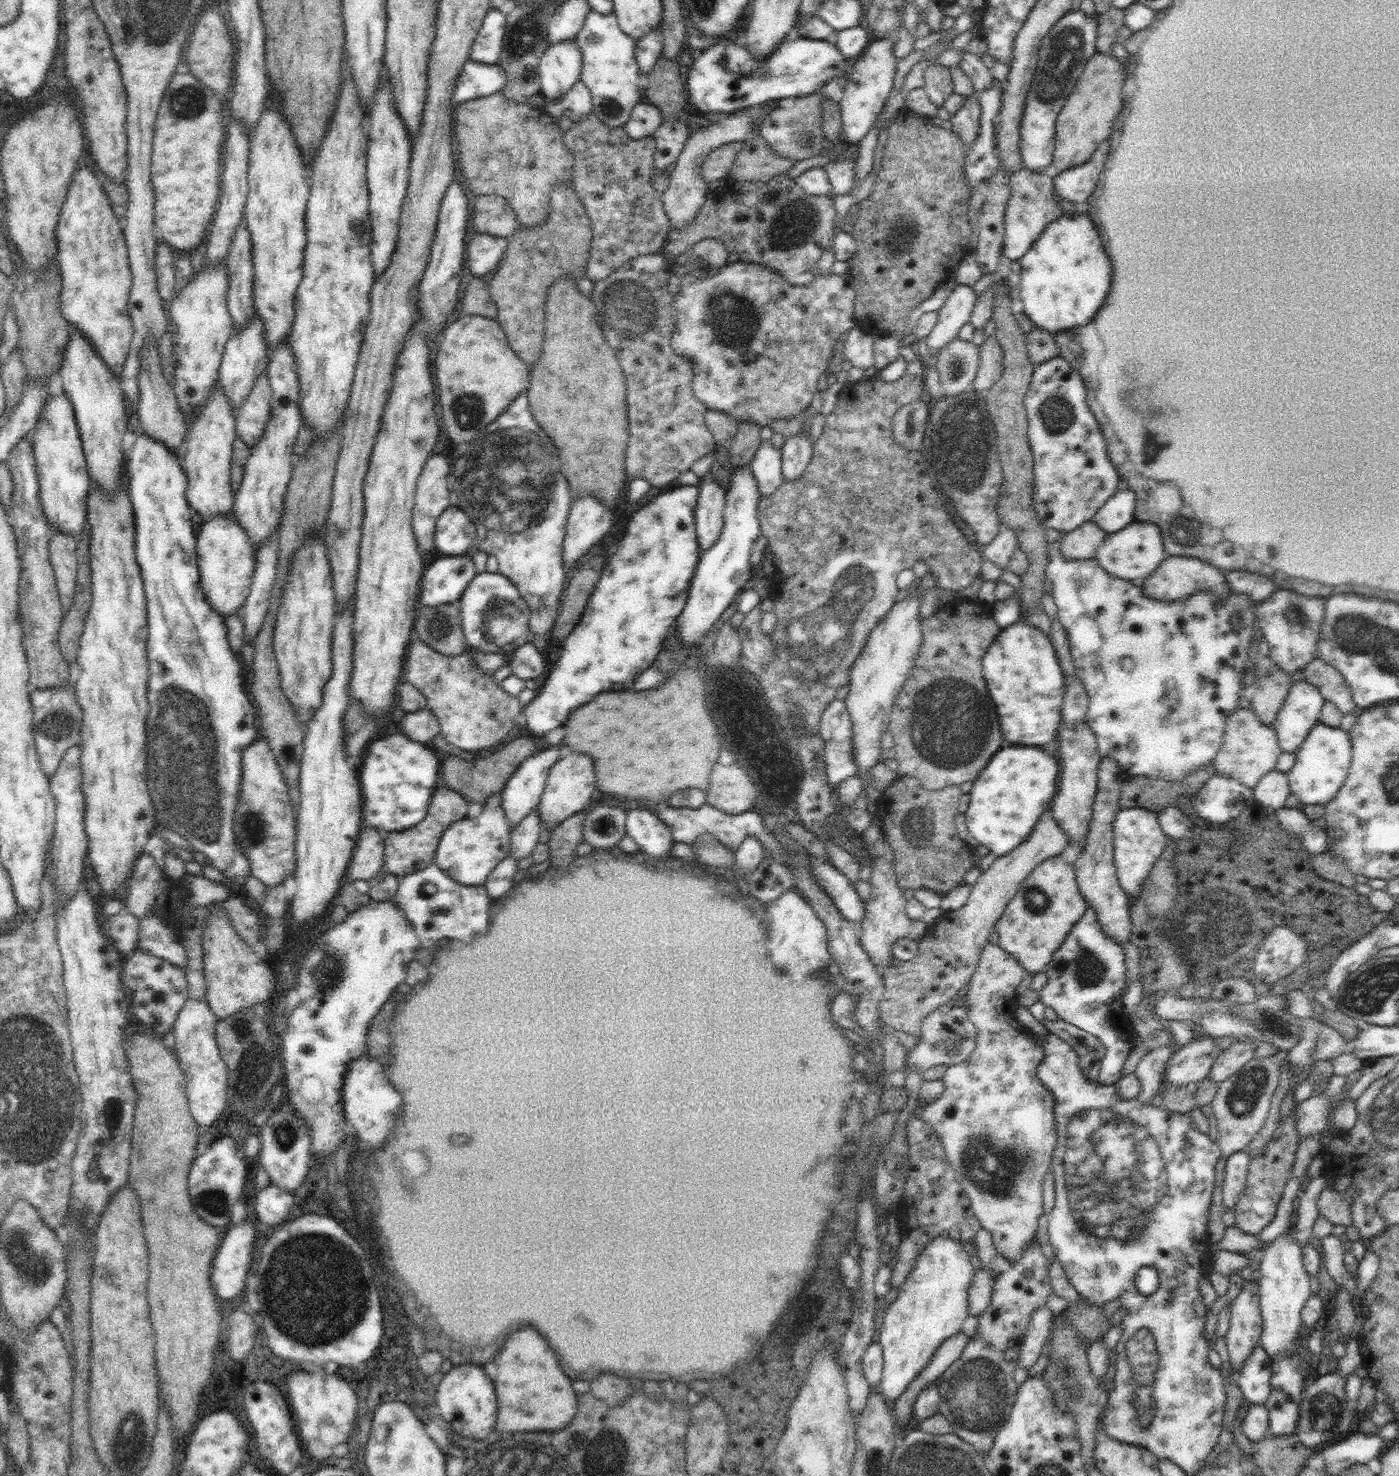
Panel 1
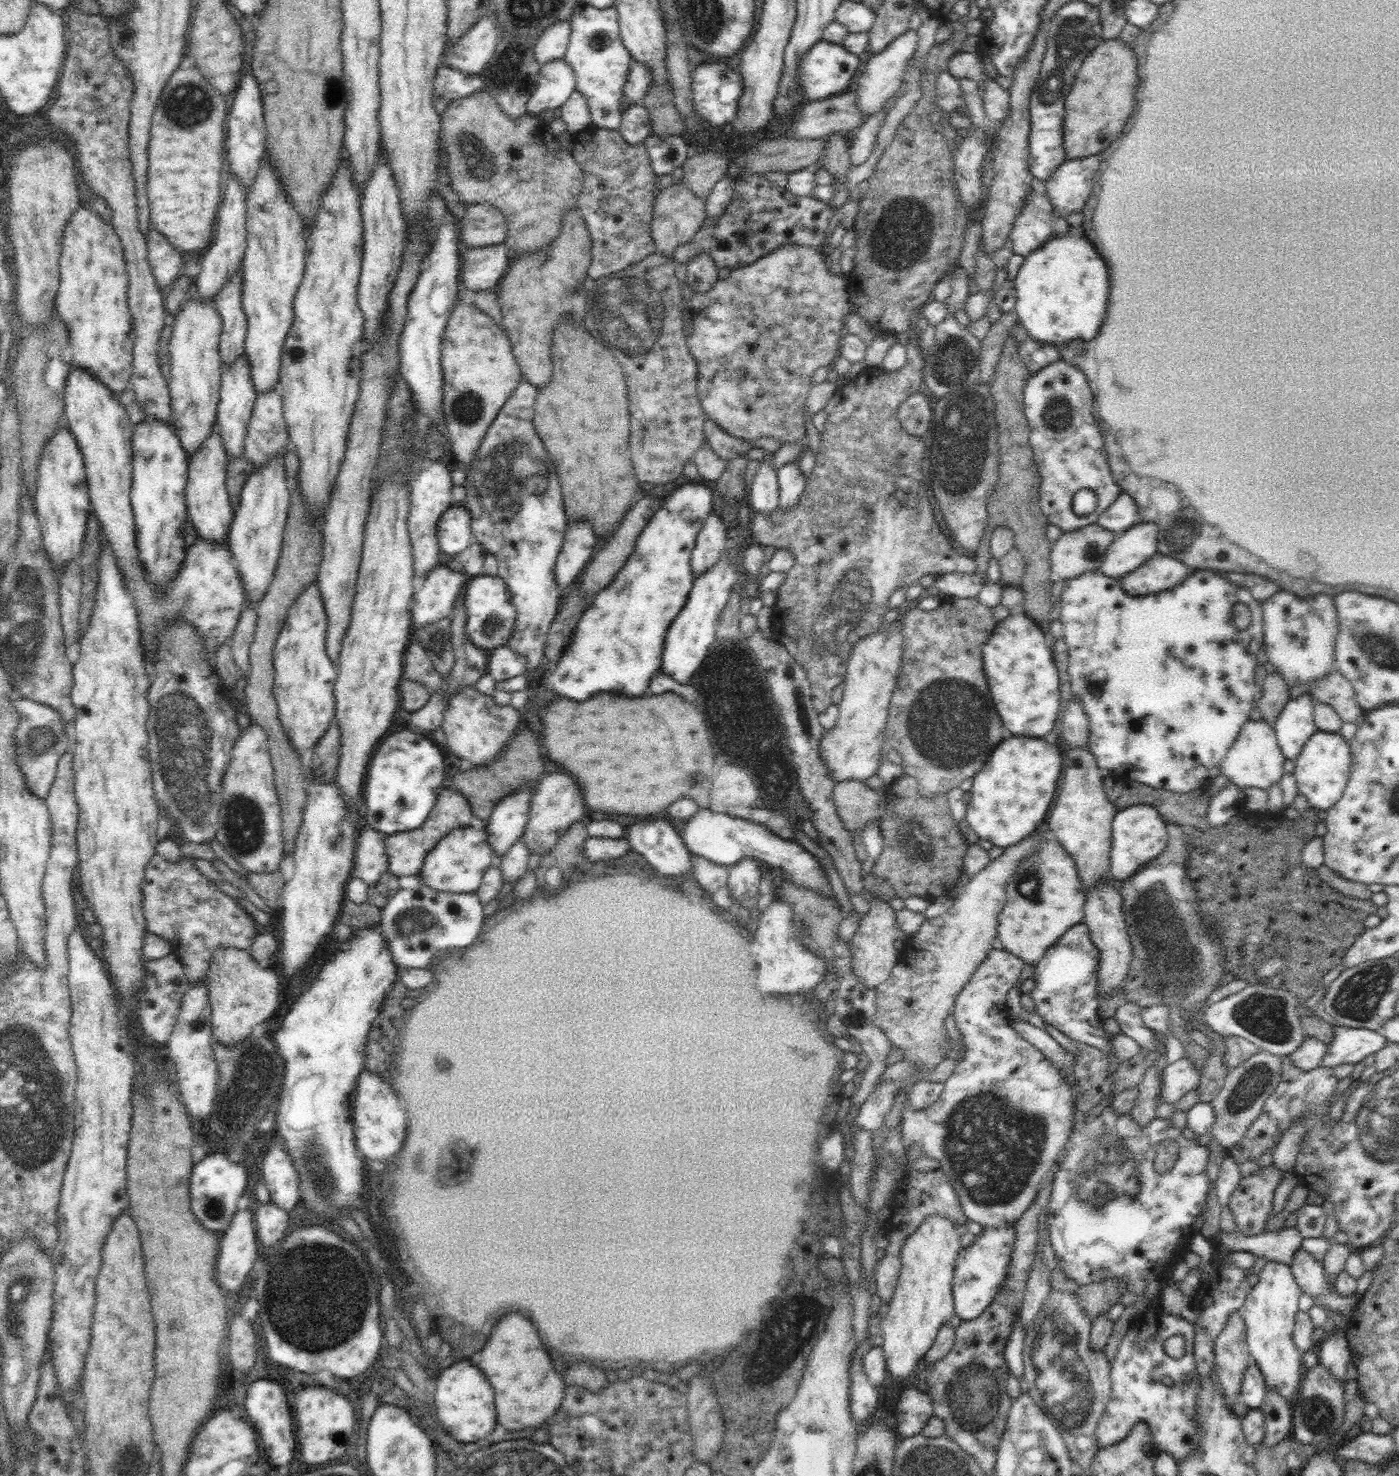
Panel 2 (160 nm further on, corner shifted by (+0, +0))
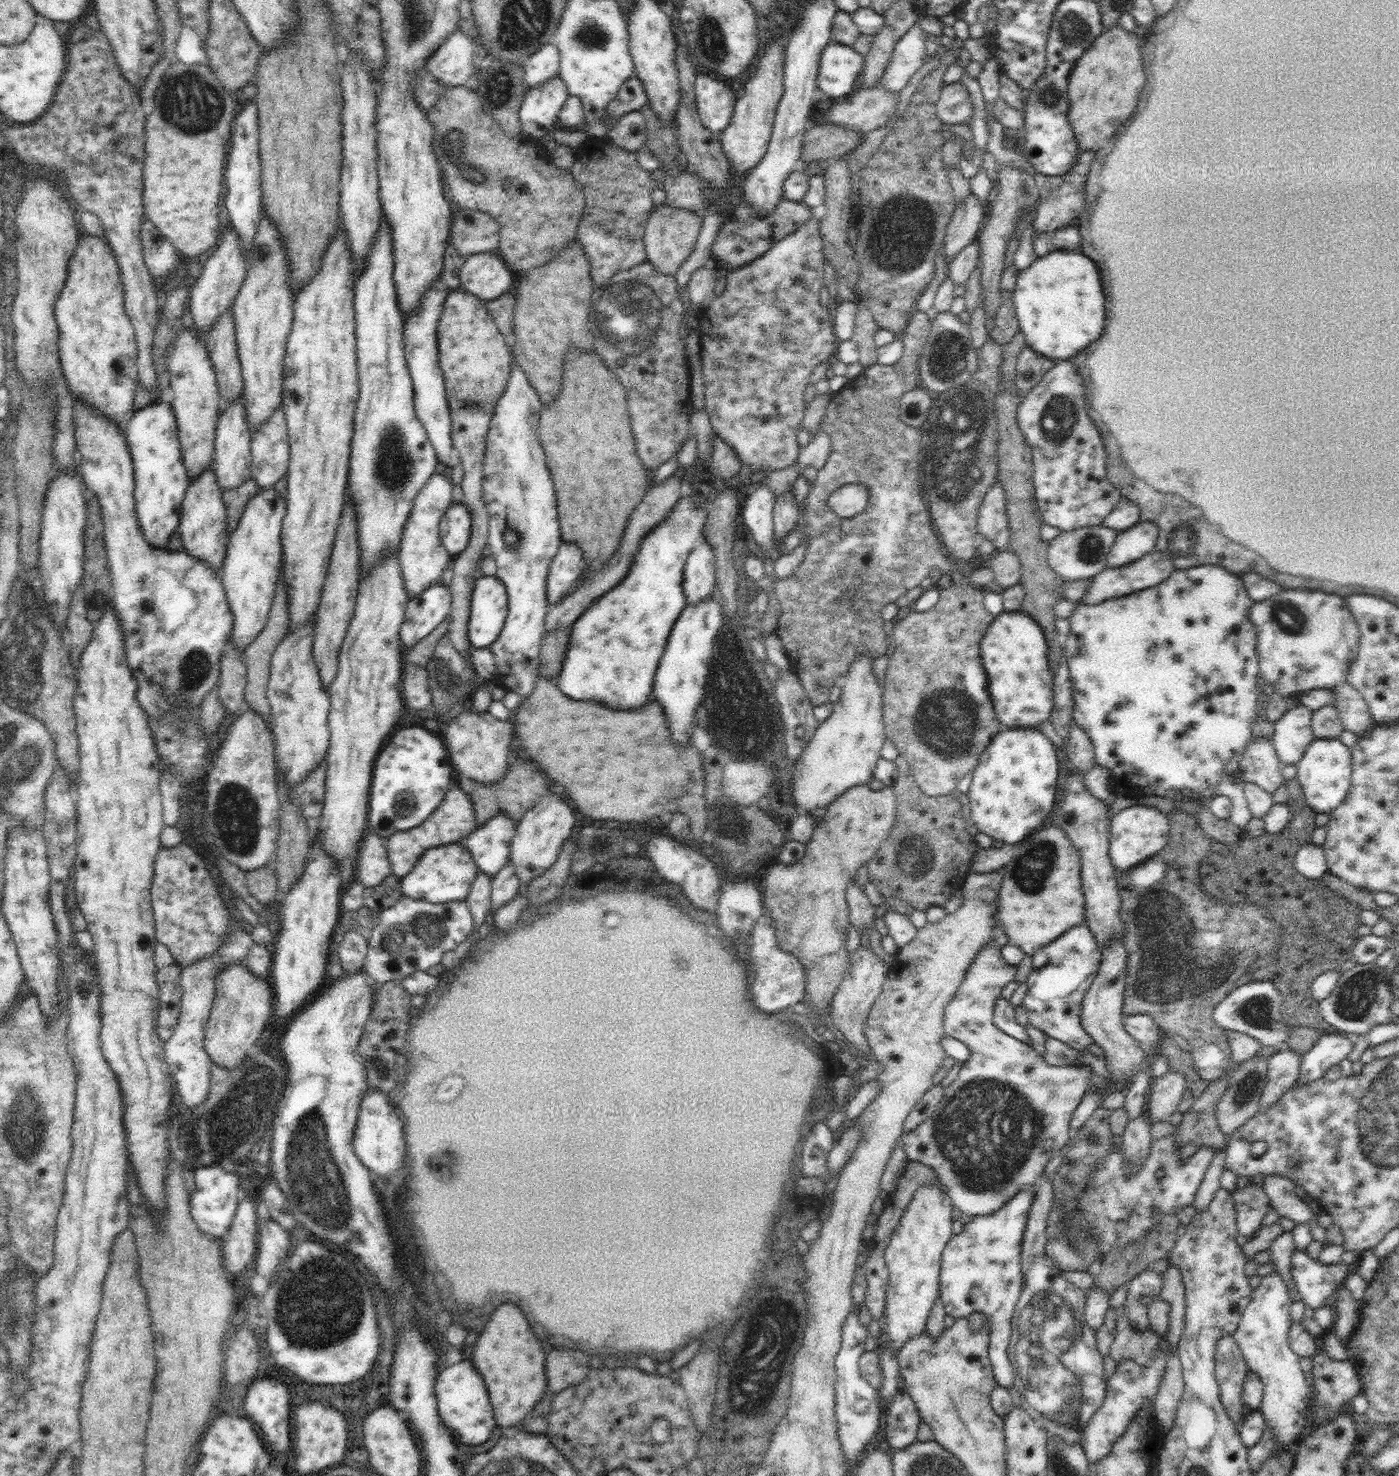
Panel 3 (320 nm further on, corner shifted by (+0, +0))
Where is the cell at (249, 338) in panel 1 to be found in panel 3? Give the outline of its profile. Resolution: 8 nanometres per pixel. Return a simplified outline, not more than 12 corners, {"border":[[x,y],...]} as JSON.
{"border":[[243,396],[219,414],[215,475],[221,492],[252,477]]}

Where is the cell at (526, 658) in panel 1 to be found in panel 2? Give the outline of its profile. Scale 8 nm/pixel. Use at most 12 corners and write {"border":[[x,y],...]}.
{"border":[[507,644],[488,652],[495,682],[527,672],[525,658]]}

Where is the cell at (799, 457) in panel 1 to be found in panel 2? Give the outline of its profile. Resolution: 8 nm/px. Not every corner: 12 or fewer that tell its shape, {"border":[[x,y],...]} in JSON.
{"border":[[796,460],[777,471],[779,508],[794,508],[806,476]]}

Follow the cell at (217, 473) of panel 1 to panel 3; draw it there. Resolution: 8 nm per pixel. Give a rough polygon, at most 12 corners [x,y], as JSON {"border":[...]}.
{"border":[[213,462],[190,480],[183,550],[221,574],[229,543]]}

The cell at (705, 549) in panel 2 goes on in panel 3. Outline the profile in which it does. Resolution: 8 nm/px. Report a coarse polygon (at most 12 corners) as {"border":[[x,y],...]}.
{"border":[[703,537],[683,568],[687,604],[713,596],[716,565]]}

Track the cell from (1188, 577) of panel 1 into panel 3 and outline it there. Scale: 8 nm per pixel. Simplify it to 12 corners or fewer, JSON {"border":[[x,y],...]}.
{"border":[[1156,550],[1093,577],[1082,600],[1100,604],[1166,580],[1176,566]]}

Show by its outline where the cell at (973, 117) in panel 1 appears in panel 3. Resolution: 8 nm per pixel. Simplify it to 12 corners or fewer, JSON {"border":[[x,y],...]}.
{"border":[[971,194],[956,203],[945,234],[947,266],[976,240],[986,206]]}

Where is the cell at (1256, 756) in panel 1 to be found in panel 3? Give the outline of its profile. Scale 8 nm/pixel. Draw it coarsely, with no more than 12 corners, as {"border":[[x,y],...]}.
{"border":[[1254,738],[1237,776],[1274,795],[1284,782],[1271,739]]}

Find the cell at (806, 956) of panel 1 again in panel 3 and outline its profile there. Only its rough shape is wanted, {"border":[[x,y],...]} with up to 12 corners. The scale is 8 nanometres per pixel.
{"border":[[768,910],[744,956],[754,969],[750,1000],[776,1013],[803,1002],[807,977],[780,948]]}

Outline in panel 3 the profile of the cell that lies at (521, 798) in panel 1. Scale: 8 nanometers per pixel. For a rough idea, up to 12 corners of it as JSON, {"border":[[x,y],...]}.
{"border":[[500,813],[464,843],[478,871],[510,859],[518,823]]}

